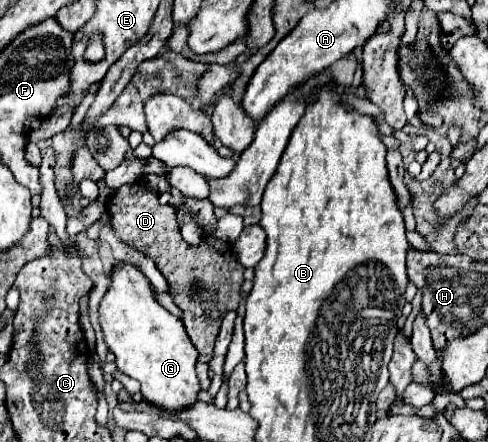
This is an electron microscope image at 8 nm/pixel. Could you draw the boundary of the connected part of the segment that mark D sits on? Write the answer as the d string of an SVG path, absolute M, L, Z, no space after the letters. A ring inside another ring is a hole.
M143 181L119 187L107 201L113 229L119 239L135 245L139 251L143 251L147 257L155 261L157 269L163 273L163 277L169 283L169 293L173 295L175 305L183 311L183 325L187 329L191 343L199 351L199 361L209 363L223 315L229 309L239 307L245 267L235 261L231 245L215 239L213 235L203 237L203 241L195 247L187 245L181 239L179 225L175 219L175 209L171 205L161 205L157 195L159 193L149 189L147 183ZM193 285L197 293L189 295L189 289Z

